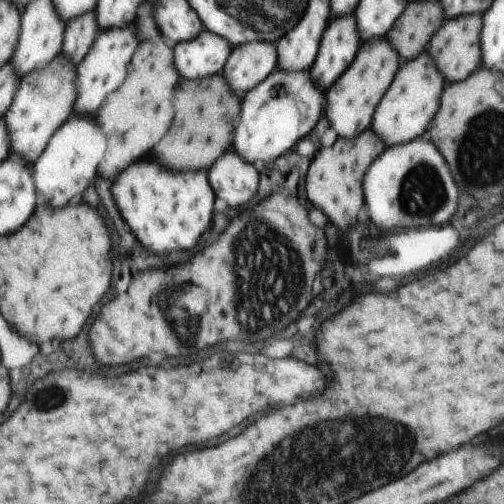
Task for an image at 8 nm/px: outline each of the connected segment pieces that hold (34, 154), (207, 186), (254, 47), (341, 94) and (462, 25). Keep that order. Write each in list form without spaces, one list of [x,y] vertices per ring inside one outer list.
[[[65,54],[57,55],[47,66],[37,67],[35,71],[20,80],[19,92],[5,115],[9,136],[12,137],[12,152],[25,156],[29,162],[37,162],[45,152],[53,135],[72,118],[77,106],[77,64],[73,64]]]
[[[143,160],[120,174],[110,192],[123,220],[133,226],[139,242],[153,254],[193,250],[213,222],[216,192],[207,170],[163,172],[157,162]]]
[[[255,40],[232,48],[232,55],[223,70],[229,86],[242,98],[263,83],[280,66],[276,42]]]
[[[386,36],[371,38],[369,42],[363,42],[360,45],[361,56],[356,56],[341,78],[327,90],[328,108],[325,116],[329,118],[331,128],[339,134],[339,138],[345,138],[345,140],[361,135],[370,128],[373,111],[384,92],[391,86],[402,63],[400,54]]]
[[[463,15],[444,20],[443,26],[437,28],[428,40],[425,51],[432,56],[433,64],[437,66],[445,80],[459,82],[465,80],[481,66],[480,34],[483,26],[481,15]]]

